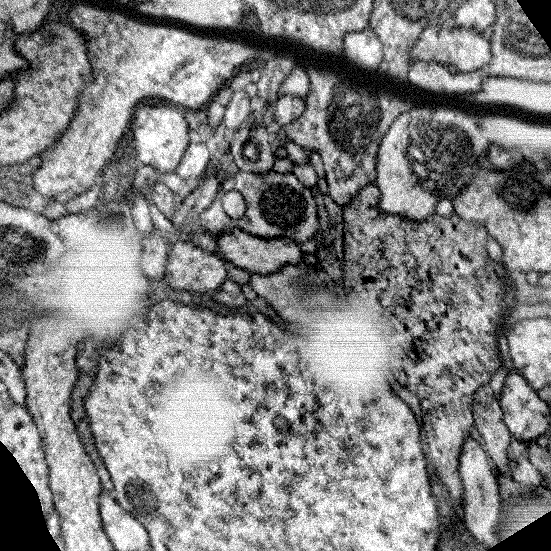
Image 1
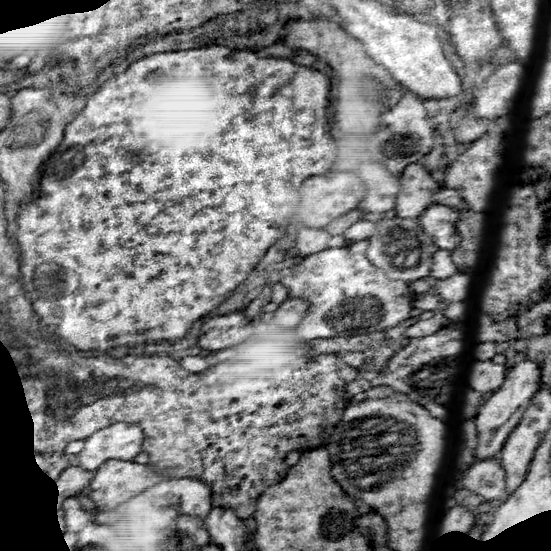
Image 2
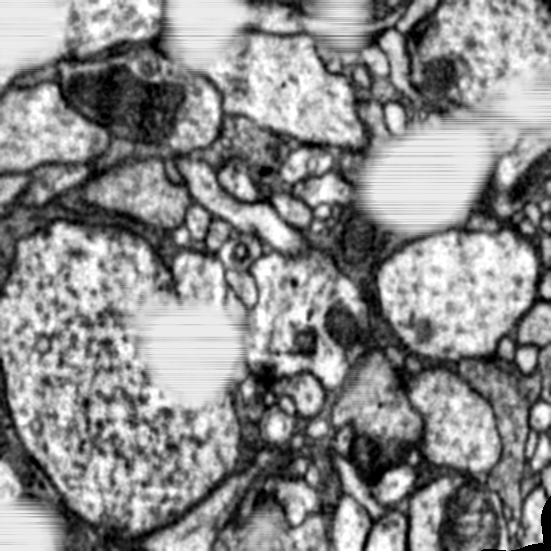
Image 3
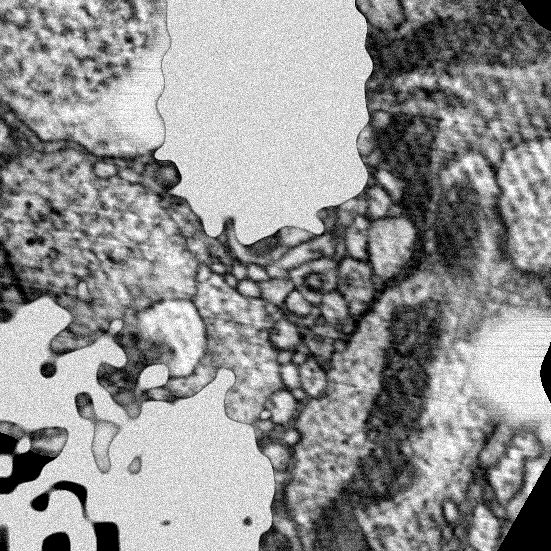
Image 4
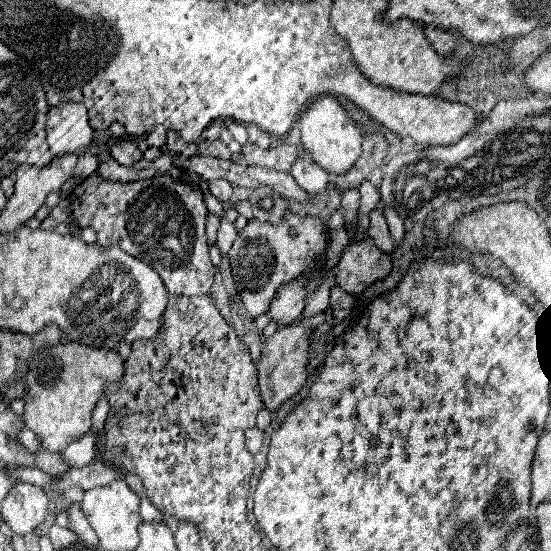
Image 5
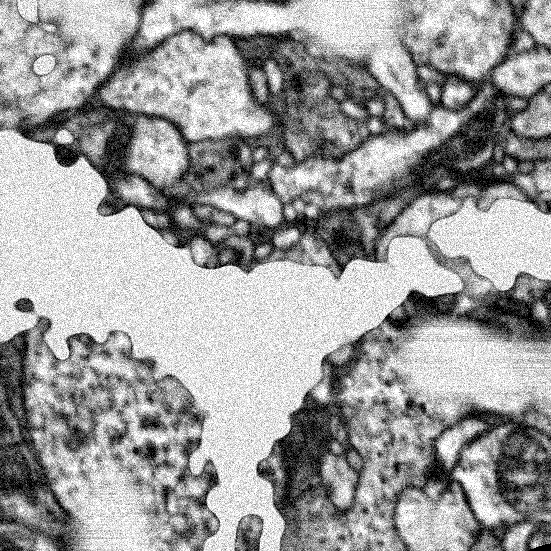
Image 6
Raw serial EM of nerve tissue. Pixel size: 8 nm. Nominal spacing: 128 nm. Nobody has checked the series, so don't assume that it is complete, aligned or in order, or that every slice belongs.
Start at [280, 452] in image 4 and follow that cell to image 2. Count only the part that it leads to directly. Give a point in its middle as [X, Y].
[515, 456]

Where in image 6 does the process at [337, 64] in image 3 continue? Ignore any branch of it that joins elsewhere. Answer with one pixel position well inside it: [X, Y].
[257, 77]

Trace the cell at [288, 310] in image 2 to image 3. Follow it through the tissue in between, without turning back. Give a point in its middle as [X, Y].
[308, 394]

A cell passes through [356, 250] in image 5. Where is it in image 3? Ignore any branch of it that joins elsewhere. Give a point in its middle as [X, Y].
[200, 282]

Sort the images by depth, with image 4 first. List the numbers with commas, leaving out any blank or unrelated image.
4, 1, 5, 2, 6, 3

